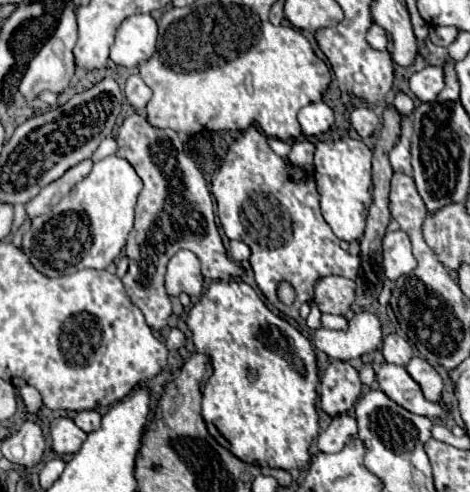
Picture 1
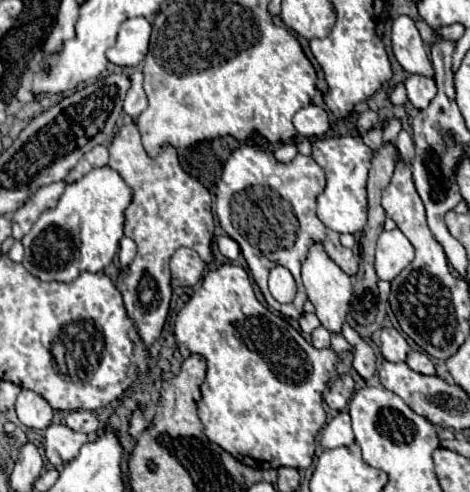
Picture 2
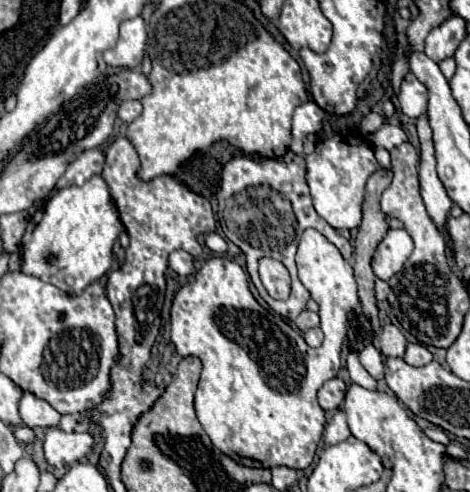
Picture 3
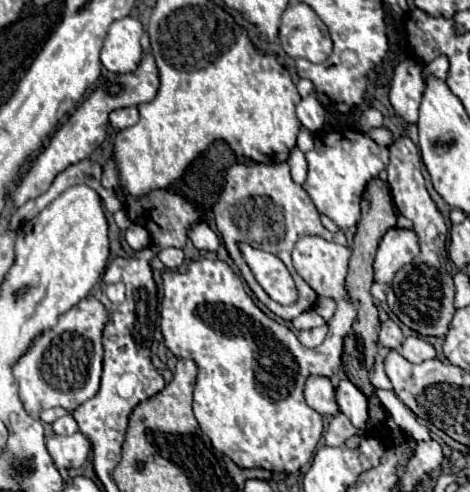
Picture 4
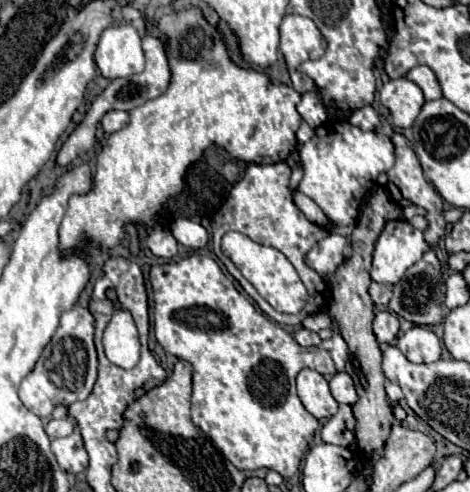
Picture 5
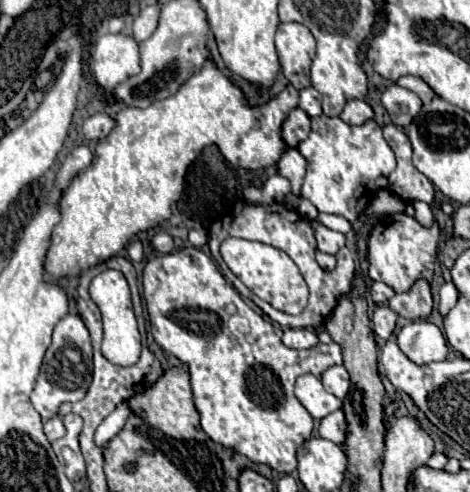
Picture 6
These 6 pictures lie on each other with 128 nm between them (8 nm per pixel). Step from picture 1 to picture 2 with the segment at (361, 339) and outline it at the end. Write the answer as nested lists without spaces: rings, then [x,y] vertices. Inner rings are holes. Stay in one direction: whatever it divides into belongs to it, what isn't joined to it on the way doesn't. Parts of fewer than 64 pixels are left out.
[[[322,326],[316,328],[316,330],[310,334],[310,338],[312,338],[312,346],[314,346],[314,348],[326,348],[326,346],[330,346],[330,332],[324,330]]]

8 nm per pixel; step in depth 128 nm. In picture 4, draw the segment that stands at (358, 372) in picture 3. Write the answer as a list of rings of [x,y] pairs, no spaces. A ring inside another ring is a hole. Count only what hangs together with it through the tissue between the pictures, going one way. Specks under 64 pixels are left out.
[[[376,390],[376,396],[378,396],[380,402],[384,404],[384,408],[390,412],[392,420],[396,422],[396,426],[398,426],[406,436],[410,436],[410,438],[414,438],[414,440],[430,440],[428,428],[422,426],[422,424],[416,420],[414,412],[412,412],[406,404],[402,404],[394,392],[390,392],[390,390]]]

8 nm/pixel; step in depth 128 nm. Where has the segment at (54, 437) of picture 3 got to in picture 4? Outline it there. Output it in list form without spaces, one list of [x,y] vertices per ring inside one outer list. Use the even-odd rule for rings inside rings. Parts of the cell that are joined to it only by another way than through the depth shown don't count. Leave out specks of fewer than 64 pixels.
[[[76,432],[72,436],[52,436],[48,442],[48,452],[56,464],[58,470],[70,470],[70,468],[80,468],[88,454],[90,454],[90,444],[84,434]]]

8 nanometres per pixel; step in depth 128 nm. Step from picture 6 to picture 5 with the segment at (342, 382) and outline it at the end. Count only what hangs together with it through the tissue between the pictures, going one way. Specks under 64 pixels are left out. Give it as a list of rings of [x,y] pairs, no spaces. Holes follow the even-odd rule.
[[[338,372],[330,380],[330,392],[340,404],[354,404],[356,402],[356,390],[352,386],[352,378],[346,372]]]

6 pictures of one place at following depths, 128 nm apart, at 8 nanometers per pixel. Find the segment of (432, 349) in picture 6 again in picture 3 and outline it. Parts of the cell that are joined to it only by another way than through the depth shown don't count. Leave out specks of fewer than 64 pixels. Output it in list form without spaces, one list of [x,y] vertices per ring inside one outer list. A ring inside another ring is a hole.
[[[408,344],[406,346],[406,354],[404,354],[404,360],[410,364],[410,366],[424,366],[432,360],[432,354],[426,346],[422,344]]]

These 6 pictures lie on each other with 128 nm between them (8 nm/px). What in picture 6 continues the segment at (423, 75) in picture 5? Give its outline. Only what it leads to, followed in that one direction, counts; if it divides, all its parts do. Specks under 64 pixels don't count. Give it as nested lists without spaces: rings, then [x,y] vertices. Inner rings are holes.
[[[402,76],[402,78],[396,80],[396,84],[402,86],[402,88],[412,90],[424,104],[430,104],[430,100],[436,96],[434,90],[432,90],[424,80],[420,80],[420,78],[416,78],[416,76]]]

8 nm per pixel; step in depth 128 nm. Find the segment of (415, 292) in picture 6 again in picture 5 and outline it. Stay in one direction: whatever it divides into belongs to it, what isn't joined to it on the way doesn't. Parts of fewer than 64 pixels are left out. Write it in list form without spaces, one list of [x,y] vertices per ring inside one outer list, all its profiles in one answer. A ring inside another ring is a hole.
[[[434,250],[426,252],[428,258],[422,258],[420,262],[416,262],[412,268],[408,268],[408,272],[404,274],[404,278],[394,286],[394,296],[388,304],[388,308],[392,312],[396,312],[398,316],[406,318],[412,324],[418,326],[428,326],[428,324],[440,324],[444,320],[444,294],[446,294],[446,286],[442,280],[442,266],[436,258],[432,258],[430,254],[436,254]]]

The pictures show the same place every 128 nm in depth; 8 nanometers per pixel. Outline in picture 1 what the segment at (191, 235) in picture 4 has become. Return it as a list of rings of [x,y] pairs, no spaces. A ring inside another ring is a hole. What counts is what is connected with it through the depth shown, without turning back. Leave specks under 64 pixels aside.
[[[232,240],[228,252],[230,252],[230,258],[236,260],[236,262],[244,262],[244,260],[250,258],[250,248],[248,248],[244,242],[236,242],[236,240]]]

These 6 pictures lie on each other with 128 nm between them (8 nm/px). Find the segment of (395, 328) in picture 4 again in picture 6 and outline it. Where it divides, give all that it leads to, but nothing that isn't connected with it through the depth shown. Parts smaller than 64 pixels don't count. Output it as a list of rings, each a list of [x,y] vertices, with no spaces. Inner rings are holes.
[[[378,306],[374,310],[374,316],[372,316],[372,326],[374,326],[374,334],[382,340],[388,340],[394,332],[394,326],[396,326],[396,320],[398,320],[398,314],[394,310],[390,310],[388,306]]]

